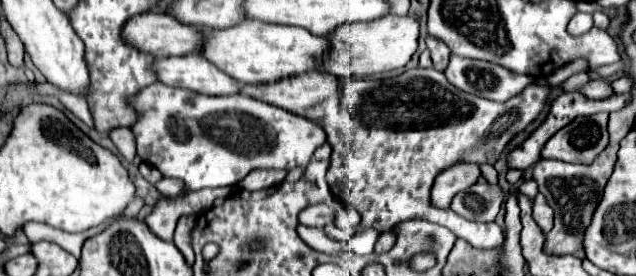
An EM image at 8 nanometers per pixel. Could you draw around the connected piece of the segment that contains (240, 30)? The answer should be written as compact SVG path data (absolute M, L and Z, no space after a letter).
M241 21L229 29L207 29L207 27L203 27L201 33L203 33L205 41L201 45L199 55L205 57L207 61L211 61L217 69L227 73L235 81L251 83L251 85L273 83L273 81L279 81L283 77L291 77L297 73L317 69L317 57L321 57L325 53L325 49L329 47L327 37L315 37L301 27L285 27L285 25L273 25L273 23L261 23L261 21Z

